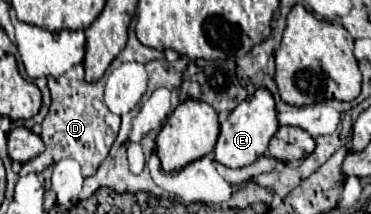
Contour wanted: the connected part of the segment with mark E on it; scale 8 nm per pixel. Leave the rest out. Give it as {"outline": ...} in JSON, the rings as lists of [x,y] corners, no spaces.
{"outline":[[[257,89],[253,97],[241,101],[229,115],[229,119],[221,125],[221,133],[215,145],[215,161],[237,169],[251,165],[259,157],[265,155],[267,145],[271,137],[277,133],[279,121],[277,121],[277,111],[275,111],[275,99],[267,89]]]}

